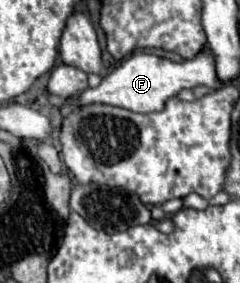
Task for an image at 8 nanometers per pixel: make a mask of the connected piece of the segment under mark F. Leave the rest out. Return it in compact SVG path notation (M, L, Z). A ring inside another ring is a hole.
M208 51L198 53L190 61L174 63L168 59L160 59L152 53L134 53L130 59L126 57L110 75L102 79L102 83L96 89L86 89L78 99L76 105L92 105L92 103L102 103L102 105L112 105L112 107L122 107L134 113L152 113L152 111L162 111L166 101L176 97L182 89L192 89L196 85L208 85L212 89L222 87L214 73L214 57Z

